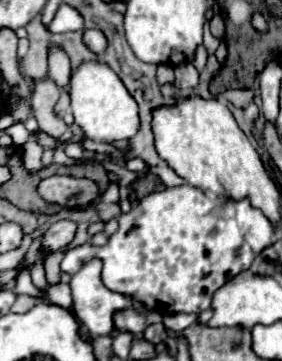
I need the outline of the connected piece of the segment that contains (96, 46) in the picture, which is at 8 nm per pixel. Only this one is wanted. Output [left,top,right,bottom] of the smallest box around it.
[84,29,106,57]

